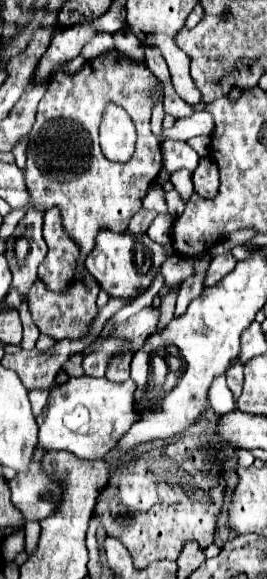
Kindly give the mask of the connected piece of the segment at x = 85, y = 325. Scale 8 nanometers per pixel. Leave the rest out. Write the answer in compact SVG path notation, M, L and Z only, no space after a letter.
M86 272L86 276L82 280L74 278L72 284L62 292L50 292L46 288L46 284L42 284L42 280L36 278L36 282L32 284L30 300L28 300L28 306L34 316L32 320L42 334L48 334L56 340L62 340L62 338L78 340L78 336L86 336L86 332L90 330L90 324L94 322L94 316L98 312L98 306L96 306L98 292L100 292L100 288L98 288L96 280L90 276L90 272Z

